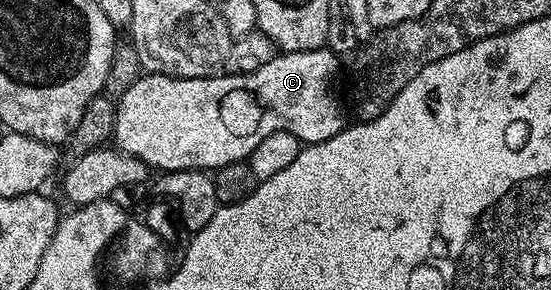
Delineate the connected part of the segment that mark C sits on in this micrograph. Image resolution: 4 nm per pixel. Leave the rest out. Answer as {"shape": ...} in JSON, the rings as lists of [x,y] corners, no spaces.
{"shape":[[[327,48],[318,50],[303,50],[302,52],[277,53],[264,66],[252,74],[230,74],[221,73],[219,76],[211,78],[178,78],[167,72],[155,72],[156,74],[145,73],[132,84],[124,95],[118,98],[116,111],[116,126],[114,133],[114,142],[119,149],[126,154],[133,154],[138,160],[142,160],[145,167],[152,168],[157,166],[157,171],[167,172],[169,170],[202,170],[205,172],[215,172],[221,166],[230,165],[232,162],[243,162],[251,154],[254,148],[258,148],[258,144],[262,144],[262,140],[266,140],[266,136],[270,136],[270,132],[278,132],[285,130],[294,136],[298,136],[301,143],[315,144],[317,142],[325,142],[330,140],[334,135],[339,134],[345,129],[344,110],[340,107],[340,98],[336,95],[336,77],[340,74],[341,59],[333,54]]]}

